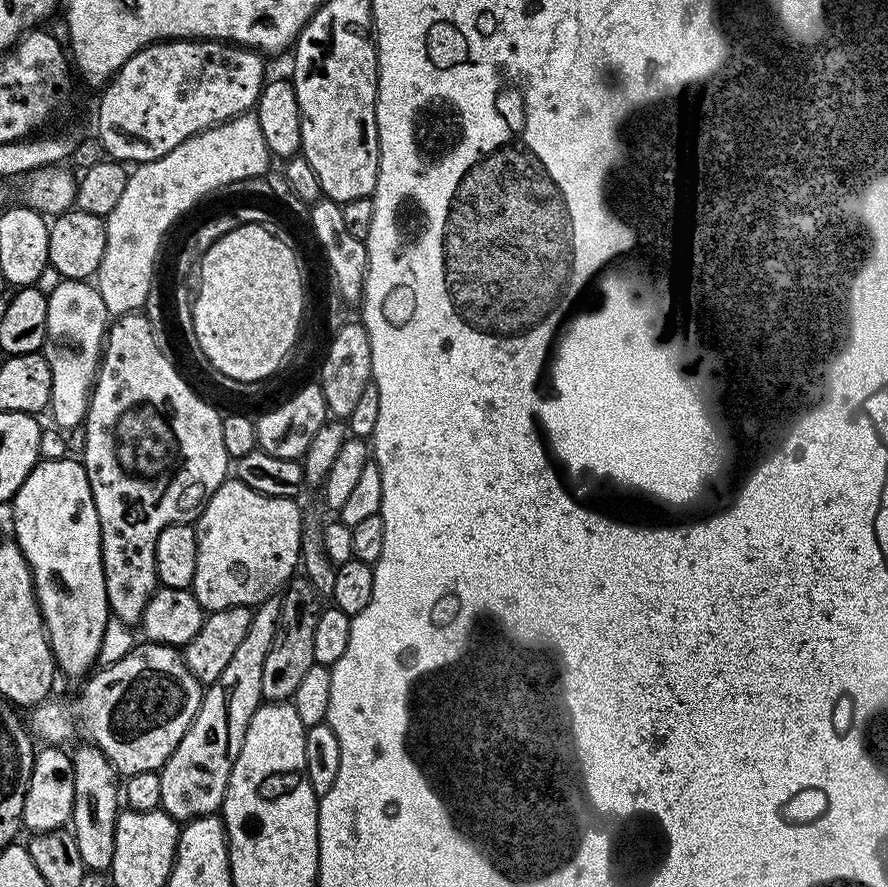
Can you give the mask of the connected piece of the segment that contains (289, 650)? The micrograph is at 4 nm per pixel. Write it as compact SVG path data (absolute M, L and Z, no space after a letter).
M293 578L288 581L282 599L284 605L280 611L280 625L276 631L274 642L270 646L270 654L266 654L266 662L262 665L262 694L264 700L268 702L291 701L294 690L298 690L302 678L310 671L310 666L316 663L314 658L314 629L318 627L322 601L315 590L315 586L307 578L301 578L301 580Z

